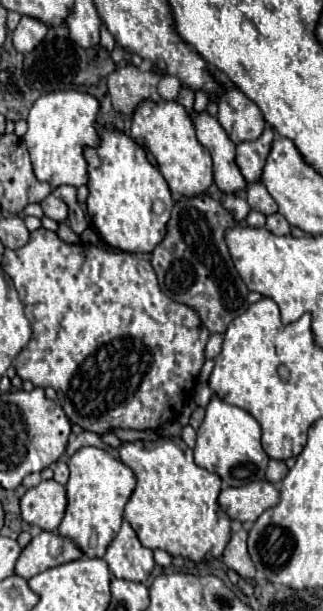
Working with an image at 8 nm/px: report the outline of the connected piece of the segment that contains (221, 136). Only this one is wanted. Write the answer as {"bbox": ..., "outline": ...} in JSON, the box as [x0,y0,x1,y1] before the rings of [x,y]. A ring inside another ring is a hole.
{"bbox":[192,113,246,195],"outline":[[[192,113],[198,141],[210,151],[214,161],[214,185],[226,193],[234,195],[236,191],[246,189],[246,179],[242,177],[236,165],[236,145],[226,137],[224,129],[218,125],[216,117],[208,113]]]}

